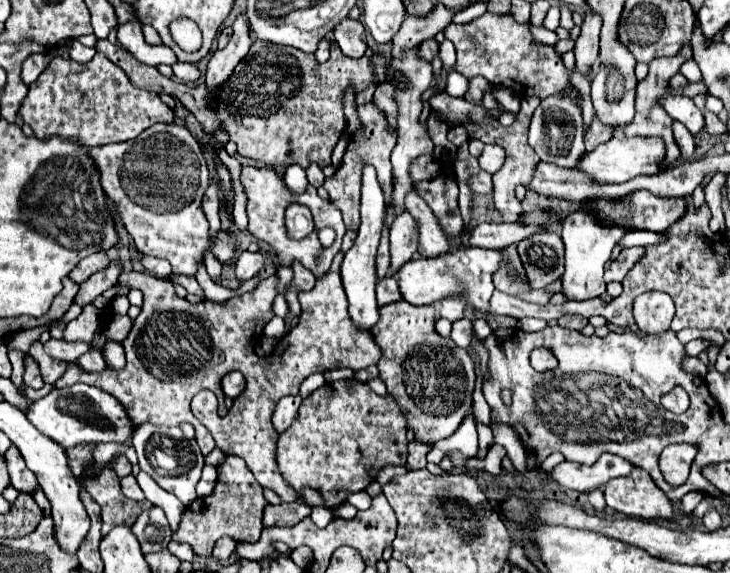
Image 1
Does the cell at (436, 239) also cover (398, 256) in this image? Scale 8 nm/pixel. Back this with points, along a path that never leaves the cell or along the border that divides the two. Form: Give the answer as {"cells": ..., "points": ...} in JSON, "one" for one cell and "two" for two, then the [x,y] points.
{"cells":"two","points":[[404,210],[407,213],[411,214],[411,217],[414,218],[415,225],[417,226],[417,256]]}

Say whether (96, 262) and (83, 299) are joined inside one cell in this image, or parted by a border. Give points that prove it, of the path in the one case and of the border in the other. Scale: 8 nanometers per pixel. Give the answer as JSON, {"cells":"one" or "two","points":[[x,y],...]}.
{"cells":"two","points":[[80,285],[95,273],[109,268],[111,261]]}

